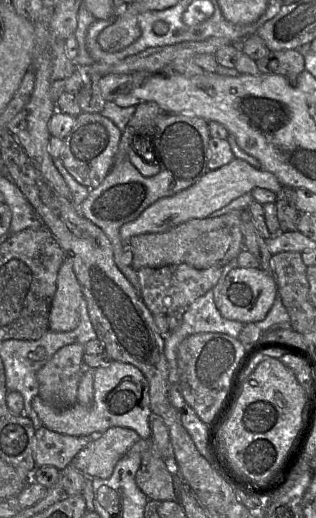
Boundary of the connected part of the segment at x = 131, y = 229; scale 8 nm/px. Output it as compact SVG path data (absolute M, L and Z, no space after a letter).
M235 157L227 165L209 170L191 187L172 196L161 198L147 207L136 219L125 223L120 228L120 237L123 243L129 243L129 240L136 235L162 233L188 220L210 217L213 212L259 187L279 193L283 185L273 173L258 170L246 161Z

